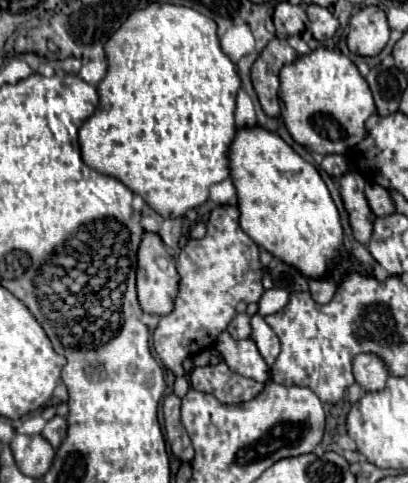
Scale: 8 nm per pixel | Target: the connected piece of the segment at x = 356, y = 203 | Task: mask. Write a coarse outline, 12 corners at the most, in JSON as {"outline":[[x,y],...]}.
{"outline":[[344,174],[340,194],[356,240],[368,244],[376,216],[364,196],[364,178]]}

